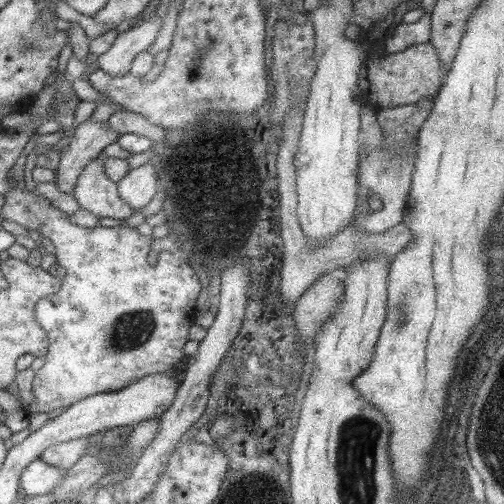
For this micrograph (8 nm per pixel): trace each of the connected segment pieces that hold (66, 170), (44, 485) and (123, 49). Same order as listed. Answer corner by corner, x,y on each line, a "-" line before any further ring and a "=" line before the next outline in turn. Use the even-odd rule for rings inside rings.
108,119
105,121
84,121
78,128
73,129
72,134
69,136
69,144
58,150
60,152
60,161
58,170
54,172
57,178
54,184
56,184
58,190
70,194
75,187
80,173
86,168
86,165
88,165
90,161
102,156
104,148
106,148
108,144
116,142
119,135
120,134
112,130
112,127
108,125
=
42,459
32,462
21,475
20,488
22,495
36,496
52,492
65,478
67,470
59,470
=
150,17
122,32
115,38
111,48
99,56
97,62
100,70
114,77
129,74
138,52
148,51
156,42
162,24
160,17

